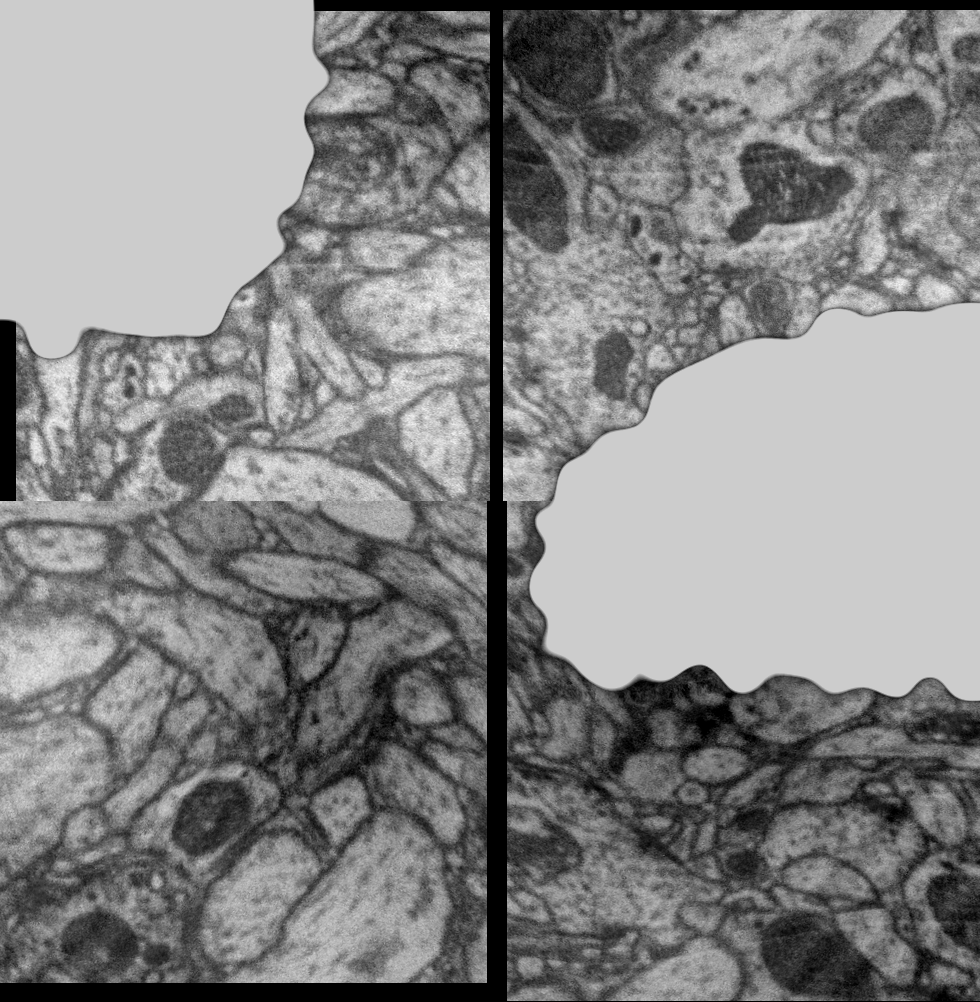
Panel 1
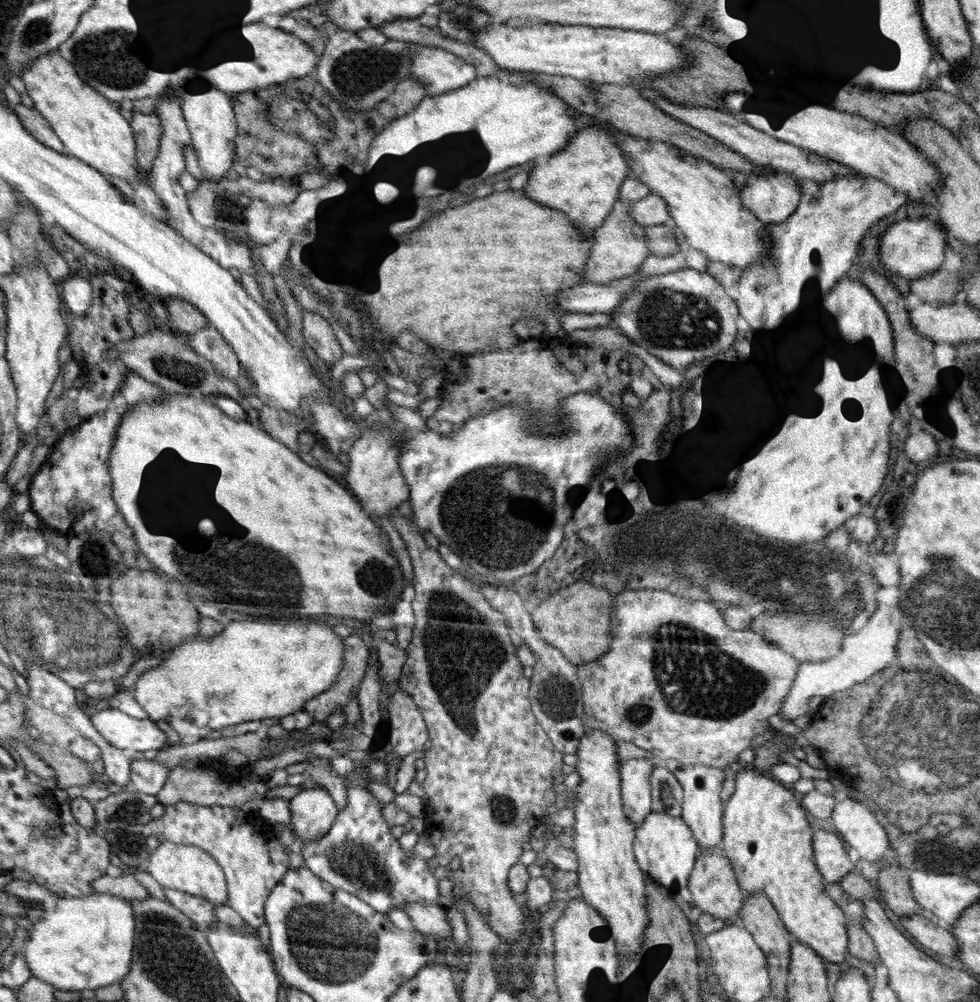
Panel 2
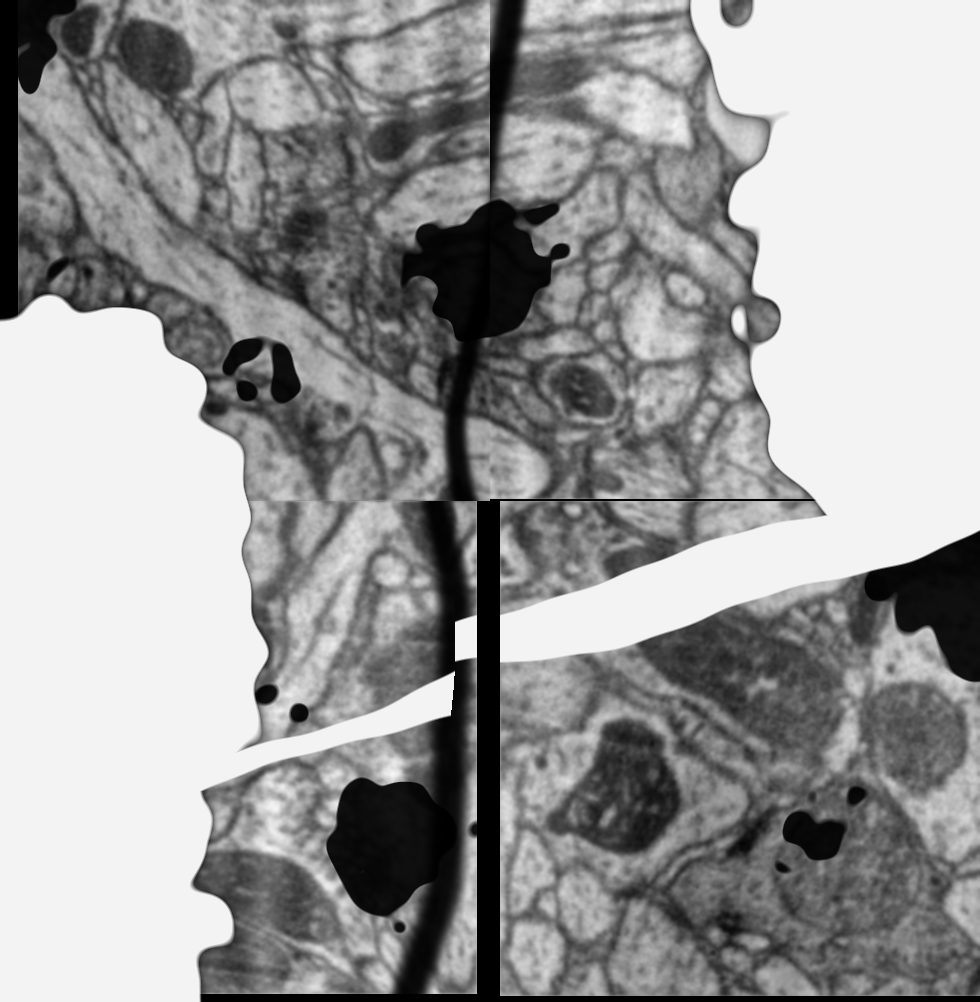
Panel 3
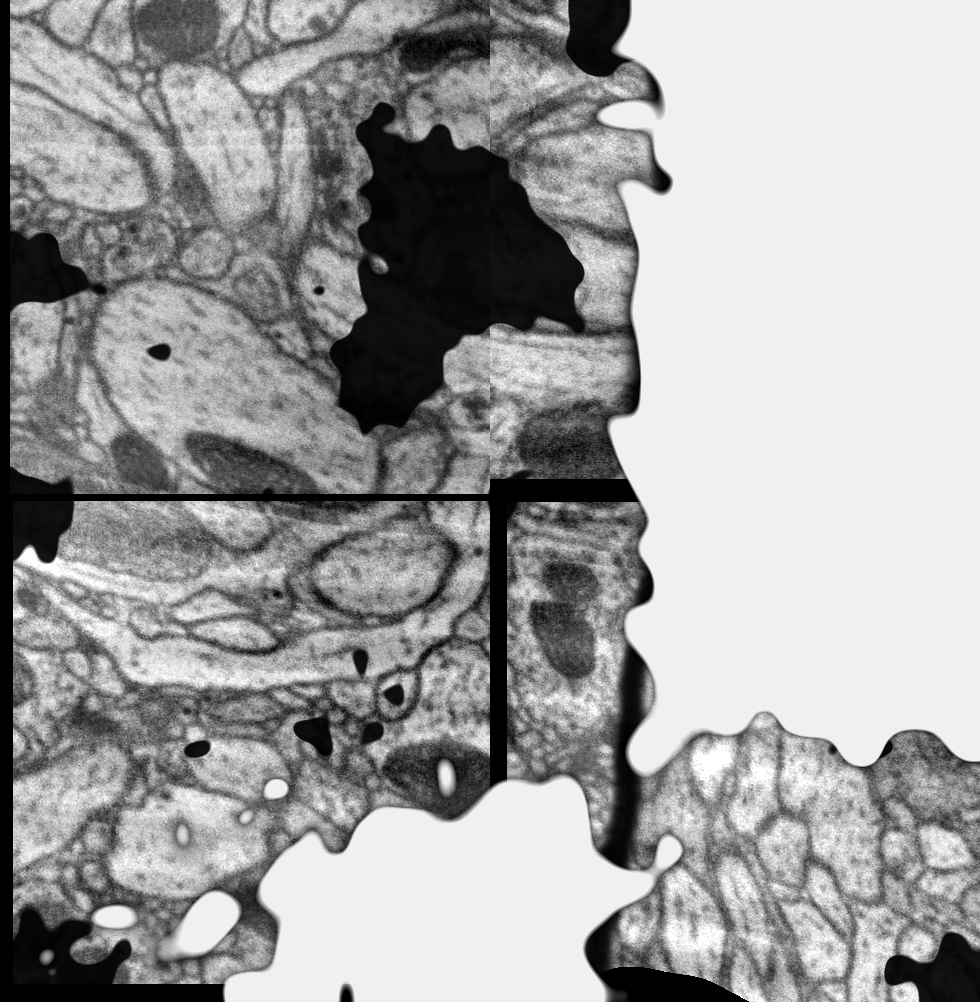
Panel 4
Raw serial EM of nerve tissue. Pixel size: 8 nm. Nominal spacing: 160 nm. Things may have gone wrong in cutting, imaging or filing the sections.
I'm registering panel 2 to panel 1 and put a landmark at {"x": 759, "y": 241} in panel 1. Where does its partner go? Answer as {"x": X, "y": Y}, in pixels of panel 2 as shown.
{"x": 656, "y": 727}

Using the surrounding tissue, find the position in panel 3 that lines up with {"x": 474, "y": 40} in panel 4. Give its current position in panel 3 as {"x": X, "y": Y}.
{"x": 430, "y": 164}

